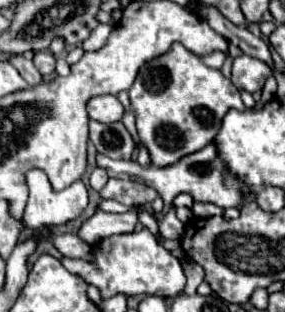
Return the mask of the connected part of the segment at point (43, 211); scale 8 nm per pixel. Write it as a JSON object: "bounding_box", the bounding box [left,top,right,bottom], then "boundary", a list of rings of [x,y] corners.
{"bounding_box":[23,170,89,228],"boundary":[[[29,170],[25,174],[25,184],[29,190],[29,200],[23,222],[29,228],[61,226],[63,222],[79,218],[79,214],[87,208],[89,194],[81,180],[55,192],[43,170]]]}

